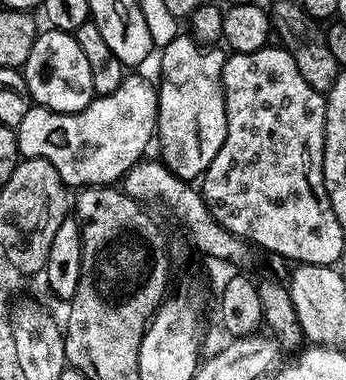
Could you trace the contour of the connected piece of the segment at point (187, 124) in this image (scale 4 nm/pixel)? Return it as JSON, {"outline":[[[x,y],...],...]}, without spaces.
{"outline":[[[179,33],[166,47],[160,48],[161,83],[157,93],[156,142],[161,142],[160,162],[186,181],[197,181],[215,161],[215,153],[223,149],[227,137],[227,113],[225,112],[225,90],[221,84],[221,74],[227,55],[220,46],[202,45],[188,34]]]}

